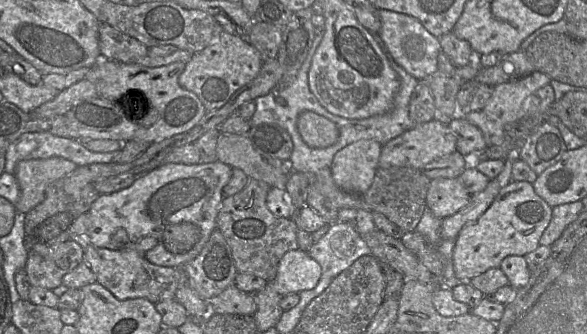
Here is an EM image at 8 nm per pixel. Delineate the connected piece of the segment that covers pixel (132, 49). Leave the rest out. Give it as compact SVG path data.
M100 23L98 38L102 59L134 63L137 59L147 56L147 46L106 23Z

